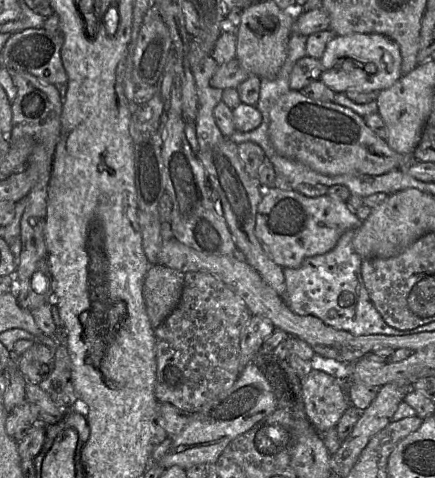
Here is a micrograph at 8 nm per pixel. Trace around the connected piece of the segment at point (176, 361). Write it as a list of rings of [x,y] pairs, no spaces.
[[[203,272],[184,274],[184,287],[177,307],[154,329],[156,352],[155,397],[159,403],[170,403],[179,409],[196,412],[229,389],[240,371],[240,336],[251,312],[246,303],[215,276]]]

